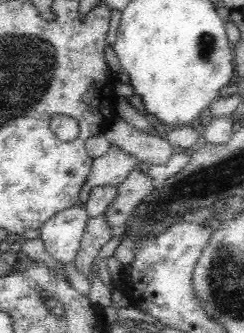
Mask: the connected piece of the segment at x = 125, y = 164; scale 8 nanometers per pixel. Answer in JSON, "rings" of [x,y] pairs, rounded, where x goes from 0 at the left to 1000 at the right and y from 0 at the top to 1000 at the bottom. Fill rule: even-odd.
{"rings":[[[451,435],[430,468],[406,471],[377,486],[365,529],[357,529],[344,556],[328,568],[324,604],[348,610],[373,568],[406,556],[475,562],[541,511],[561,508],[566,489],[566,480],[529,459],[512,459],[488,441]]]}

